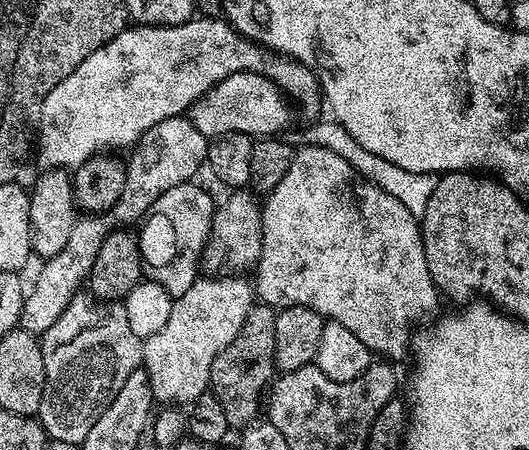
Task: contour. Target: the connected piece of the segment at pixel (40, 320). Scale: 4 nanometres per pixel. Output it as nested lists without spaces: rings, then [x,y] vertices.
[[[188,116],[162,120],[162,124],[154,124],[154,128],[147,130],[127,155],[129,158],[126,158],[126,188],[122,188],[118,204],[114,204],[114,208],[106,214],[77,217],[62,252],[58,252],[58,256],[47,259],[41,265],[44,267],[37,272],[36,283],[27,291],[20,313],[19,329],[40,336],[50,328],[50,324],[56,323],[58,316],[66,312],[72,297],[81,293],[82,287],[87,283],[94,268],[94,260],[98,260],[98,248],[102,248],[108,233],[139,223],[154,204],[154,200],[162,196],[162,192],[170,192],[170,188],[178,184],[193,181],[200,166],[202,170],[207,163],[209,145],[209,139],[204,138],[198,128],[194,128],[192,119]]]

